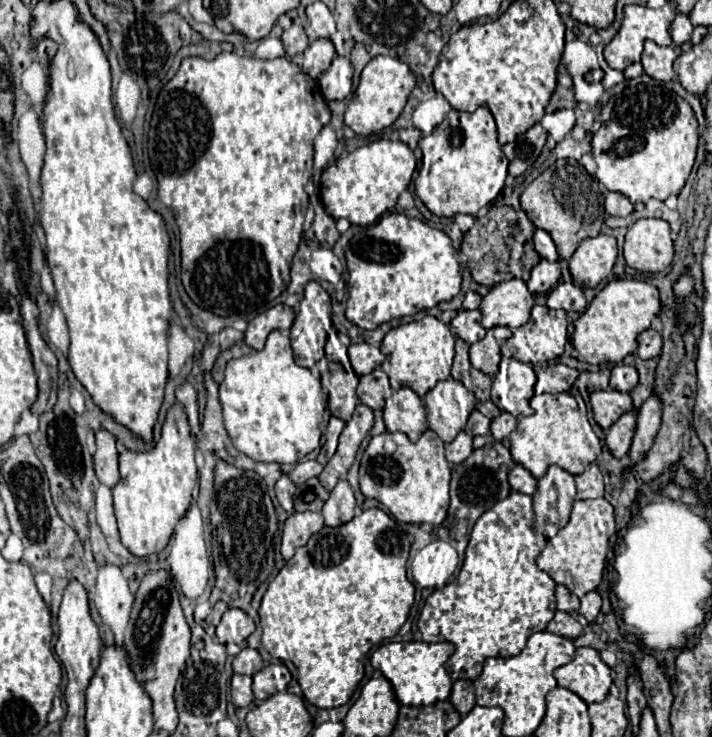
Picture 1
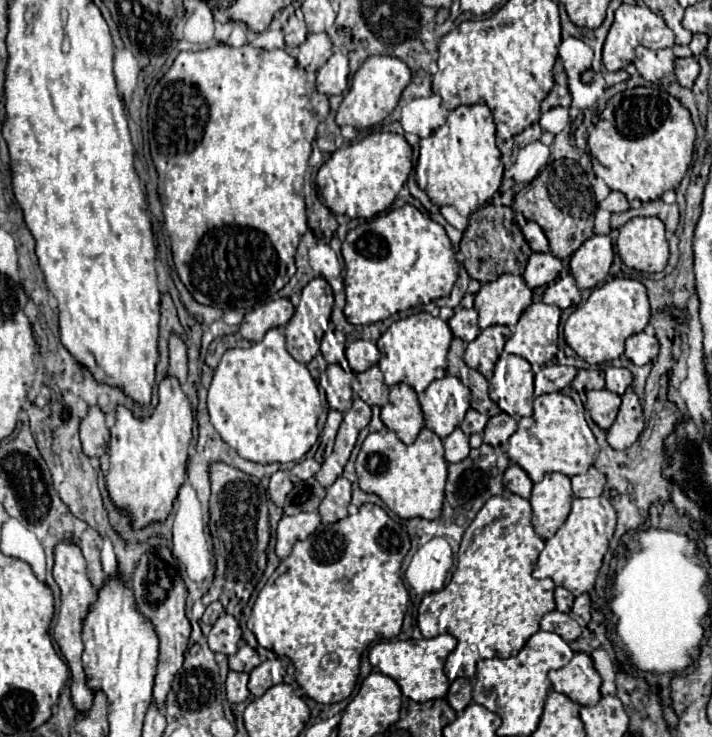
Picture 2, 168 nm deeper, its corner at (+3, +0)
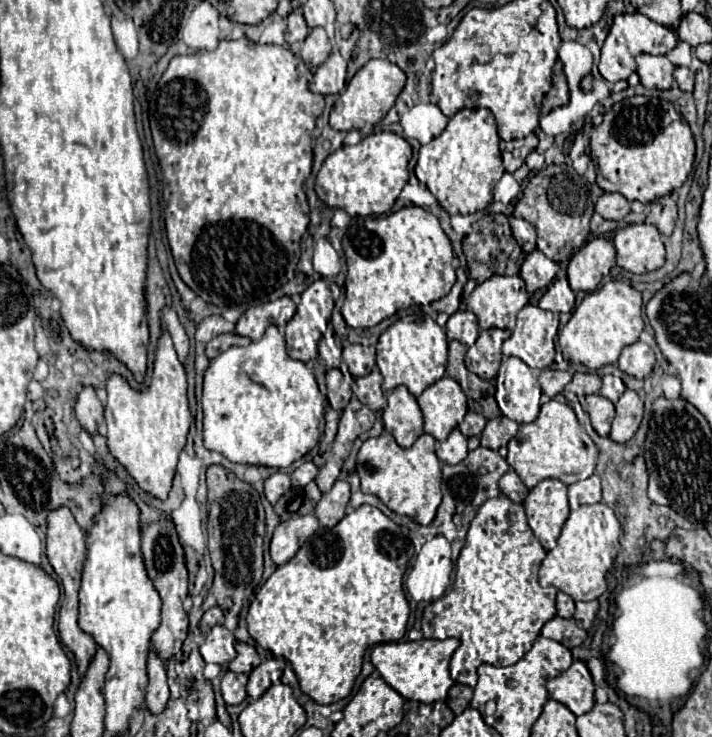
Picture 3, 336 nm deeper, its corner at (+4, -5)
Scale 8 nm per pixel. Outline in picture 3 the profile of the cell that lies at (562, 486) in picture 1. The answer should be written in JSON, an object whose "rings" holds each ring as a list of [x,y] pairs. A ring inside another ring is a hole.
{"rings":[[[543,479],[523,501],[523,507],[529,517],[529,527],[533,529],[537,541],[545,551],[553,549],[563,523],[569,517],[567,485],[557,479]]]}

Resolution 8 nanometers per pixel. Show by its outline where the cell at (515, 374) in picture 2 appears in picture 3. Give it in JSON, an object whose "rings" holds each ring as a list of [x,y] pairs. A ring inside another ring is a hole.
{"rings":[[[505,357],[495,378],[495,399],[501,414],[513,421],[531,423],[539,415],[541,387],[537,373],[517,357]]]}

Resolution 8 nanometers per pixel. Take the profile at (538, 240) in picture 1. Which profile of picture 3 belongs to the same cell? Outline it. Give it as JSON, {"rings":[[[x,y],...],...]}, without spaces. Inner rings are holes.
{"rings":[[[509,217],[509,225],[511,225],[511,231],[513,231],[513,237],[517,239],[517,243],[521,245],[521,249],[525,253],[531,253],[537,245],[535,245],[535,239],[537,239],[537,233],[533,229],[533,225],[529,225],[525,219],[517,219],[517,217]]]}

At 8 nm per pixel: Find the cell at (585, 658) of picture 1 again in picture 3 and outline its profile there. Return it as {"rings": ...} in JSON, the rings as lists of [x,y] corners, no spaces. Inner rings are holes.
{"rings":[[[575,661],[567,671],[549,679],[547,691],[575,715],[583,715],[595,705],[593,677],[583,661]]]}

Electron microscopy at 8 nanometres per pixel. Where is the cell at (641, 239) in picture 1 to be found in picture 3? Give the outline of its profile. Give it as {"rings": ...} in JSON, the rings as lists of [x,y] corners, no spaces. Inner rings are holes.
{"rings":[[[627,225],[615,233],[617,265],[631,273],[655,271],[665,263],[661,233],[653,225]]]}

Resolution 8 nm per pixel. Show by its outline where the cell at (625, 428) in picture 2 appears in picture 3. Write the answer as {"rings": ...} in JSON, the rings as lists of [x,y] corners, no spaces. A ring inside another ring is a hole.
{"rings":[[[627,389],[617,405],[615,405],[615,419],[613,419],[613,429],[611,429],[611,439],[617,443],[627,443],[639,429],[641,417],[643,417],[643,401],[639,395],[631,389]]]}

